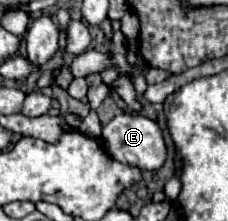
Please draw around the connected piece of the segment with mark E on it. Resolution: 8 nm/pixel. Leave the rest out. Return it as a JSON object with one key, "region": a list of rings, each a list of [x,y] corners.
{"region":[[[117,114],[109,120],[107,126],[103,126],[103,142],[105,142],[105,150],[109,152],[111,158],[115,158],[117,162],[125,162],[131,166],[137,166],[141,170],[157,170],[163,166],[165,158],[167,158],[167,148],[163,142],[163,134],[161,128],[141,116],[141,114]]]}

